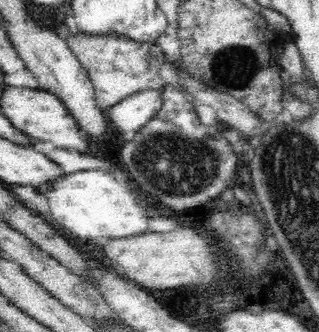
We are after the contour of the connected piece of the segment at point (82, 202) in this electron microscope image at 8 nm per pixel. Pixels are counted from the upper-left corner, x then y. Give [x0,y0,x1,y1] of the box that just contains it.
[37,170,149,241]

